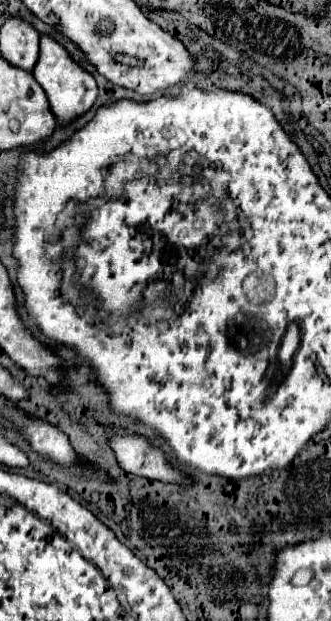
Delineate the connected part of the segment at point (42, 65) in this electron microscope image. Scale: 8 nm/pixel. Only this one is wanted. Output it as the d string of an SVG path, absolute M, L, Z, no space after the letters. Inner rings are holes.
M40 35L40 57L34 67L34 77L44 87L50 109L62 125L72 121L76 115L88 111L96 101L98 89L94 77L78 61L74 61L74 57L68 53L64 45L54 41L50 35Z

